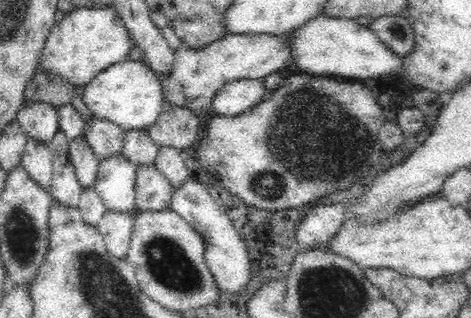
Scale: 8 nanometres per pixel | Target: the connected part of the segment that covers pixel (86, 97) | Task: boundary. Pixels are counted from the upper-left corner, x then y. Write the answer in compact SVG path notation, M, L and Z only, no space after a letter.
M123 60L99 72L82 86L81 100L94 118L102 118L120 126L121 130L144 130L163 112L163 98L159 76L140 60Z

